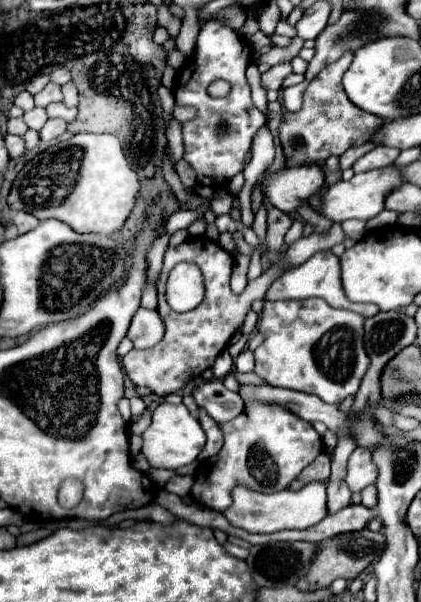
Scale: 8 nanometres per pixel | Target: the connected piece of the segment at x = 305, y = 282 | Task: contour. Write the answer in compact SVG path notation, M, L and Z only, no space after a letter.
M319 251L311 259L301 263L299 267L293 267L291 271L285 271L279 279L275 279L275 283L267 289L267 295L265 295L265 299L269 299L269 301L277 301L277 299L311 299L311 297L321 297L331 307L349 309L349 311L355 311L363 317L373 317L373 315L379 313L377 305L365 305L365 303L355 303L355 301L347 299L347 295L343 291L343 283L341 283L339 257L335 257L331 251Z

